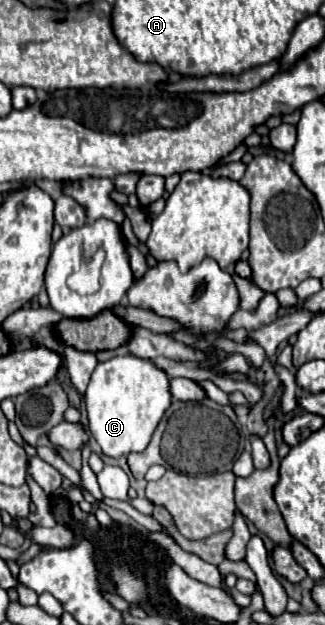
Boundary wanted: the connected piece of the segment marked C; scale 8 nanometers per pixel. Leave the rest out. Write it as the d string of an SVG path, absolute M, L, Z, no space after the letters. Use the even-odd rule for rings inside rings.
M115 356L97 364L85 392L89 434L103 456L121 458L131 452L143 452L171 404L169 378L151 360L137 356Z

